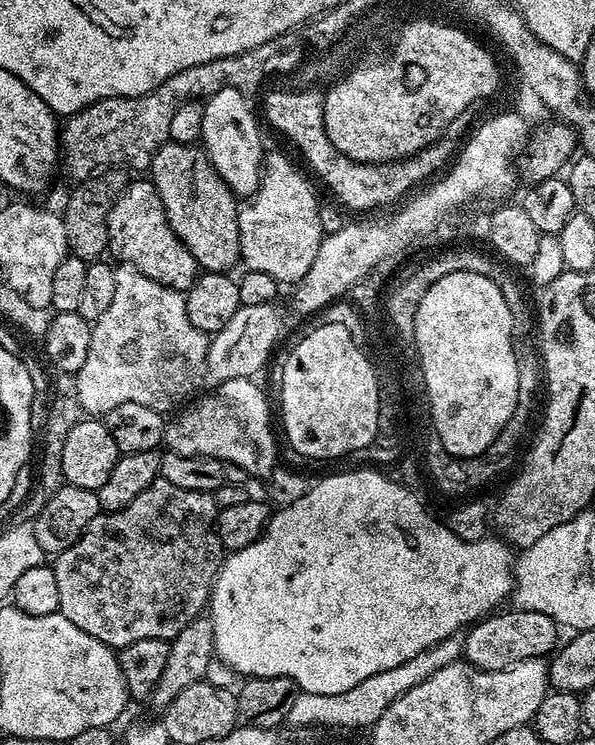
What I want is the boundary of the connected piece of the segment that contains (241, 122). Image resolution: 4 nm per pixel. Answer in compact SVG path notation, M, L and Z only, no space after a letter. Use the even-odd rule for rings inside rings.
M227 88L218 90L203 101L200 140L208 161L237 198L251 198L260 185L260 169L266 148L260 145L260 128L256 116L248 109L245 93Z

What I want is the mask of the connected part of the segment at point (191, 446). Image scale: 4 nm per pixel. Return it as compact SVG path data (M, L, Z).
M228 379L217 383L216 387L212 392L198 398L195 397L192 401L189 401L182 409L179 409L174 415L176 415L172 420L171 418L165 423L164 427L164 438L163 443L165 447L174 453L183 454L187 457L214 457L219 460L223 460L224 463L234 464L244 468L251 479L256 480L256 478L262 478L262 480L269 479L275 468L278 466L278 448L276 446L276 440L272 432L272 424L270 422L270 408L266 400L265 394L262 392L261 388L256 384L257 381L253 379Z

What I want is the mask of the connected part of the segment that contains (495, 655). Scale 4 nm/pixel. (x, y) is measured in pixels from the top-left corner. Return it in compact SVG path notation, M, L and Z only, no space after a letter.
M496 610L476 621L463 633L463 659L483 672L515 668L518 662L539 660L555 653L558 647L558 626L538 610Z

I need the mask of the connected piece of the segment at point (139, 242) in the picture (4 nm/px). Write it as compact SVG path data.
M148 178L134 181L112 201L112 209L108 215L106 248L107 251L112 251L113 261L128 264L134 270L146 274L146 278L175 292L187 293L198 275L196 259L174 234L166 218L162 198L158 198L158 190Z

